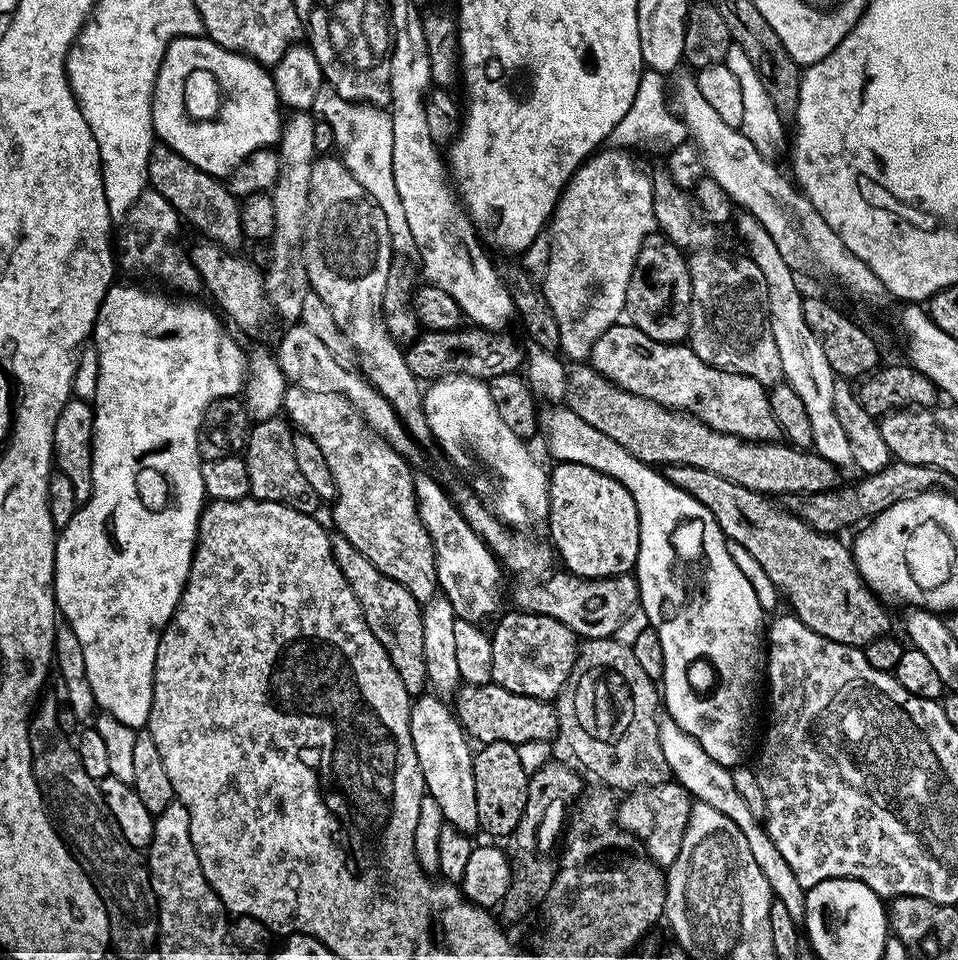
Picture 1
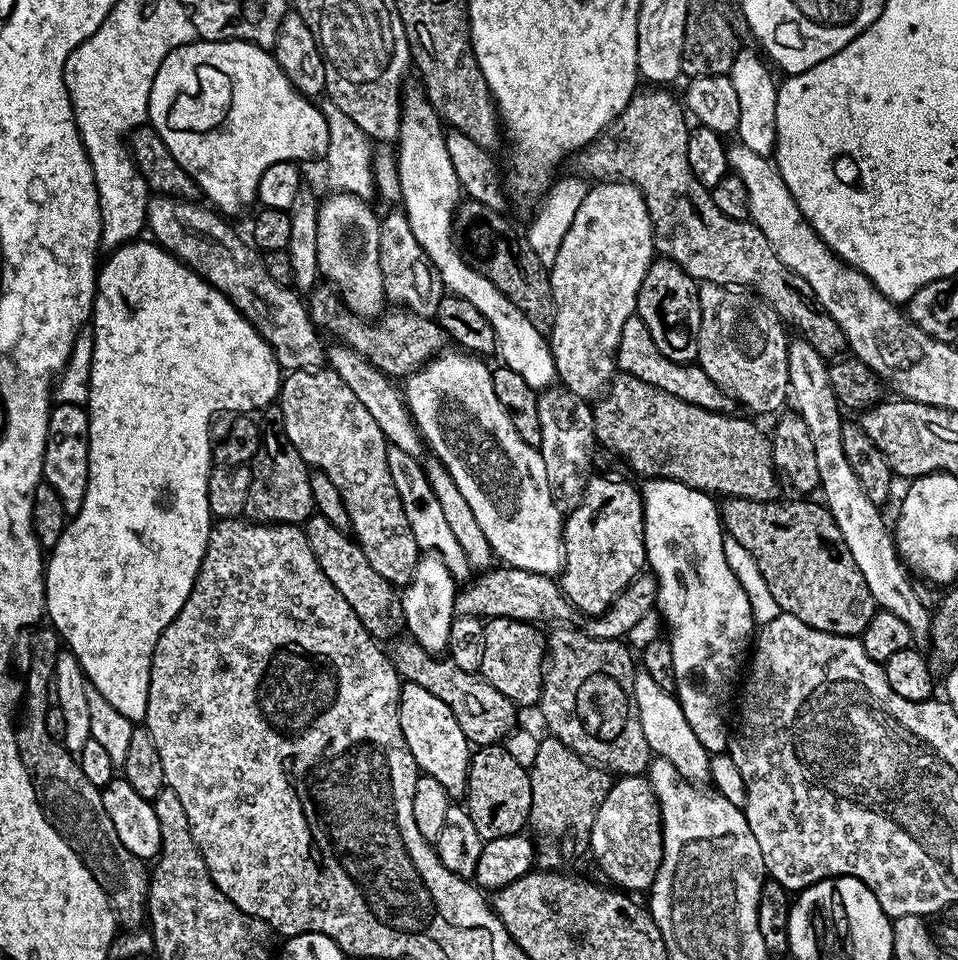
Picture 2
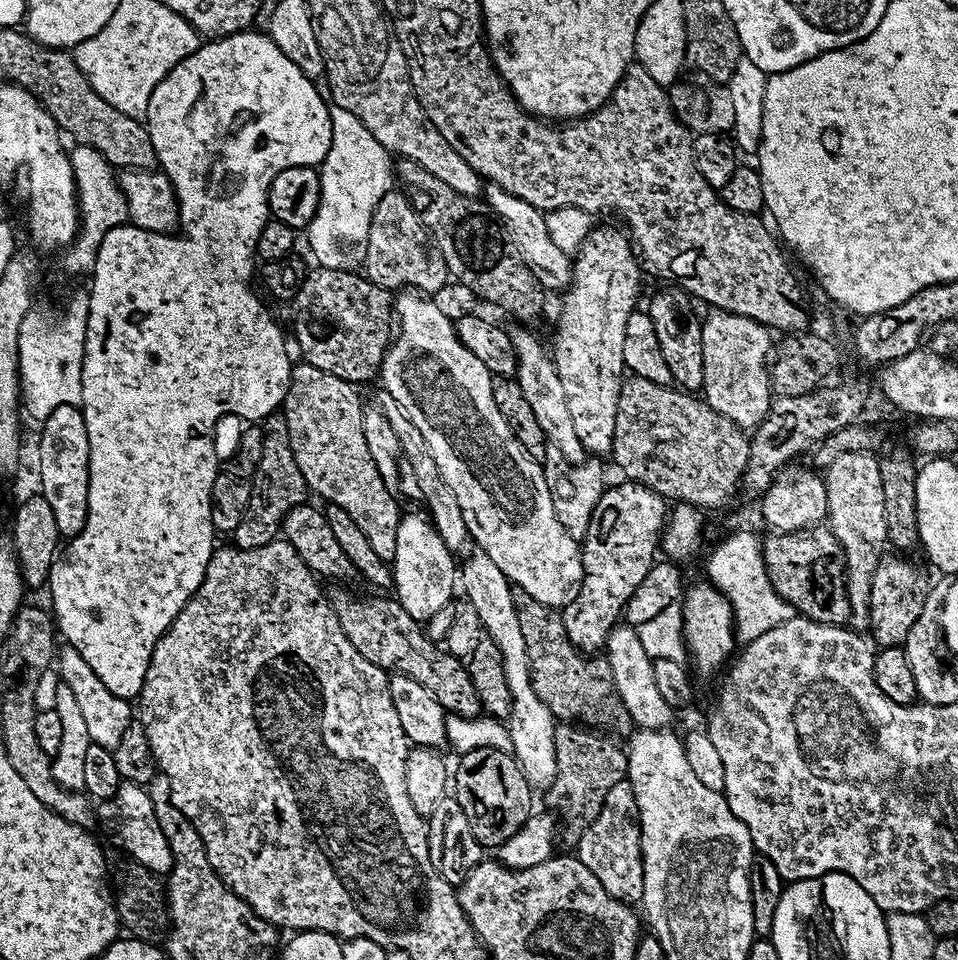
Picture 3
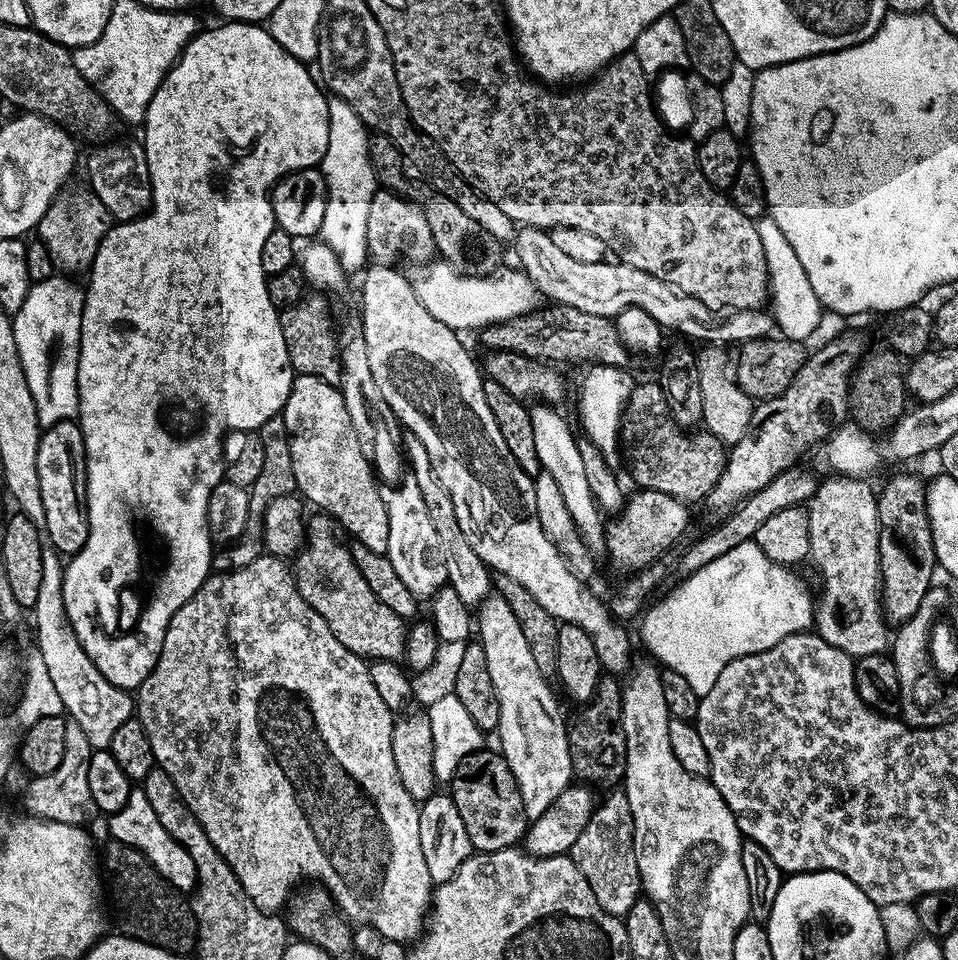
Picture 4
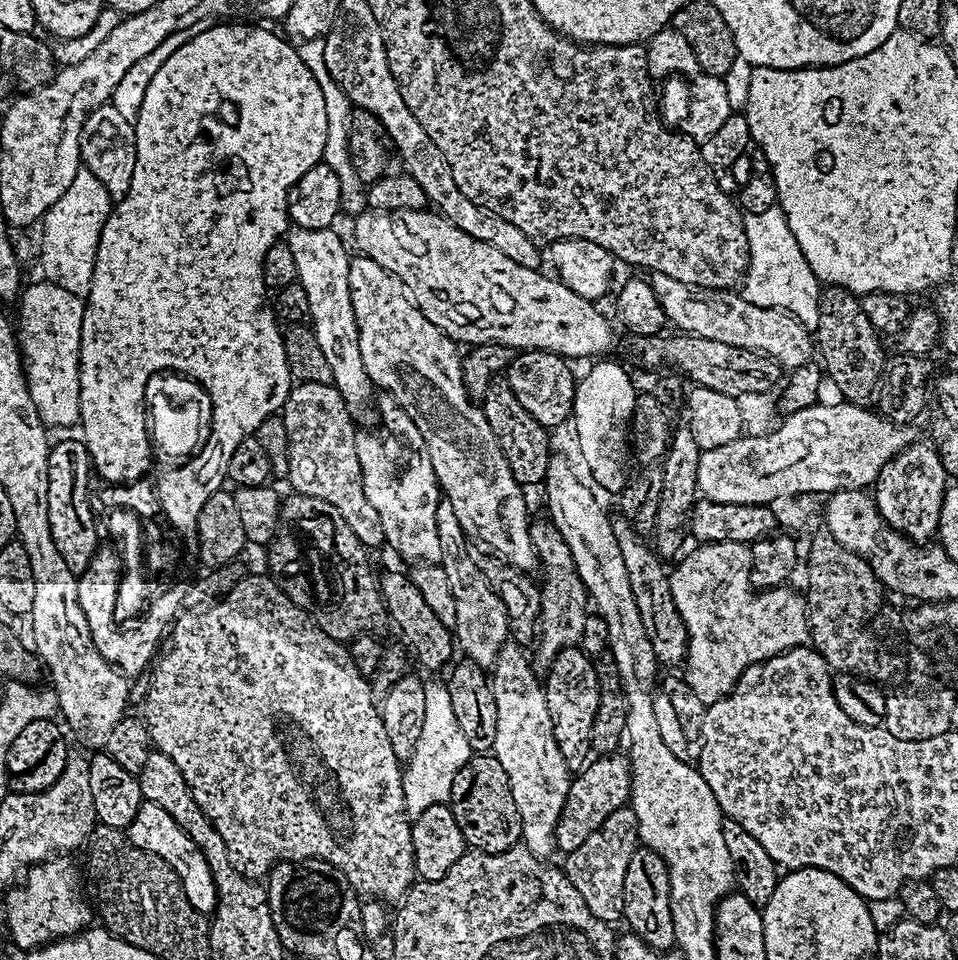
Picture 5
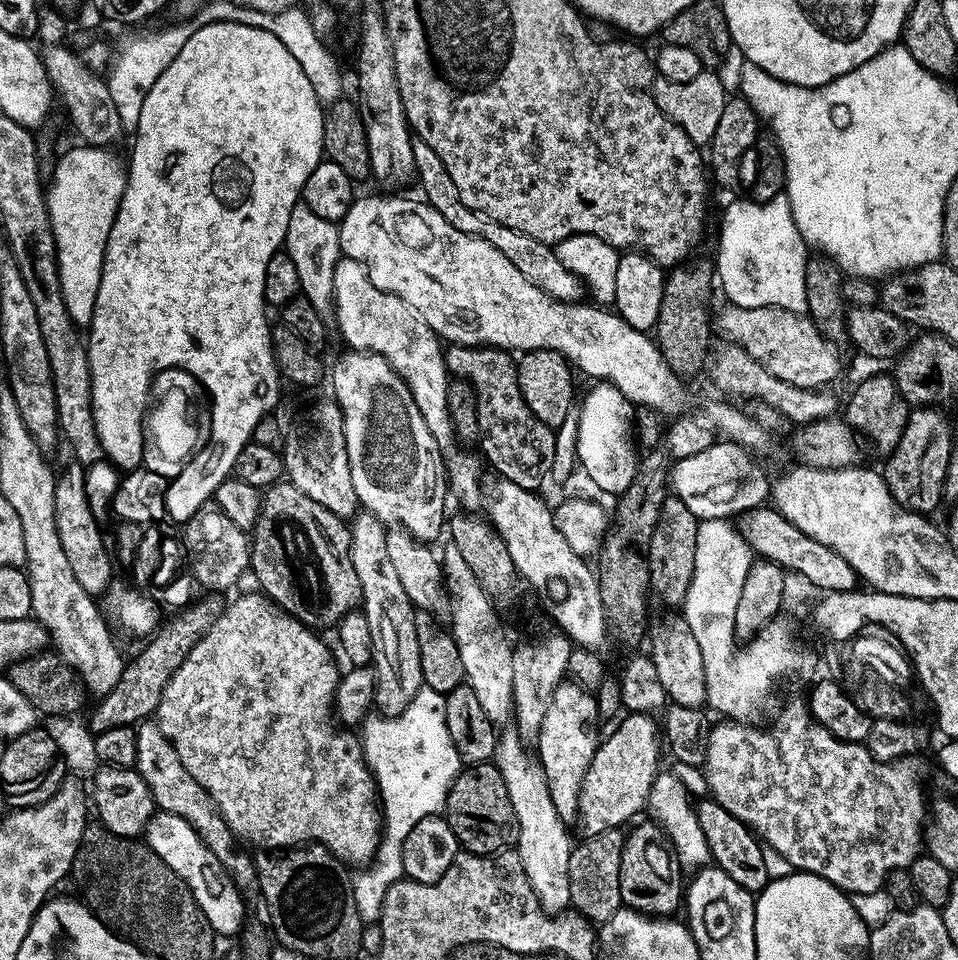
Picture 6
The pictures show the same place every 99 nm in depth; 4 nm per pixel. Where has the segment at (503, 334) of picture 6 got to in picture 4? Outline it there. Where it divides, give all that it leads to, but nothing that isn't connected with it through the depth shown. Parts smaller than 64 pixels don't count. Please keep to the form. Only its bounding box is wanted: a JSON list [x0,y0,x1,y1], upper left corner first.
[411,258,538,334]

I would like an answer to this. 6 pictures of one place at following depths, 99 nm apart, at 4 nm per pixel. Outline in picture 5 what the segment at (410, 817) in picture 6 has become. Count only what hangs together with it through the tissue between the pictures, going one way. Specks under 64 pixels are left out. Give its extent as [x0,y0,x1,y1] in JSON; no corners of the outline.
[403,683,473,818]

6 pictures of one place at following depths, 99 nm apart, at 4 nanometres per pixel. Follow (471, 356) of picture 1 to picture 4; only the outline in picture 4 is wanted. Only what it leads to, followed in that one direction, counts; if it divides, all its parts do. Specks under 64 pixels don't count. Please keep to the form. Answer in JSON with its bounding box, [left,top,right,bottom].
[280,294,341,383]

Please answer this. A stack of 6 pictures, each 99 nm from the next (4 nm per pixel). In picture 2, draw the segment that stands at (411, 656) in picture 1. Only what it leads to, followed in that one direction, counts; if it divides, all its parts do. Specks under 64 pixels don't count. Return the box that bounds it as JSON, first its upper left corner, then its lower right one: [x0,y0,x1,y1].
[302,514,405,642]

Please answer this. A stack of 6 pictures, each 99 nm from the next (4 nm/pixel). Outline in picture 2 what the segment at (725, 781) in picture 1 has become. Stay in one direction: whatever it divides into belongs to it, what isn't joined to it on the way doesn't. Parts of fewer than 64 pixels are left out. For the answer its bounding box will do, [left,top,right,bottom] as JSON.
[634,670,710,785]

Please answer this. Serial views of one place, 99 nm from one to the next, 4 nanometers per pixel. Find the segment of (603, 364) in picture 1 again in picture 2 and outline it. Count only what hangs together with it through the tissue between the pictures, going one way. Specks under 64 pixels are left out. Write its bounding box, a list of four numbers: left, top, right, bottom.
[616,314,734,412]

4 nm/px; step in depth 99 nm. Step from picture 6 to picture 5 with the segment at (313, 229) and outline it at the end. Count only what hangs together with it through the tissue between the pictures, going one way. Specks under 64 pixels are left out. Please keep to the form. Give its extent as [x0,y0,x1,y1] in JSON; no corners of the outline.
[286,227,380,426]

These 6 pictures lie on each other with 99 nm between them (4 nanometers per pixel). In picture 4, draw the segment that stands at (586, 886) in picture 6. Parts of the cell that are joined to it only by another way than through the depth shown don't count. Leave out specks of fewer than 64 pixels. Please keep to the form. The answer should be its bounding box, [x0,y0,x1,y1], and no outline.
[570,790,642,918]

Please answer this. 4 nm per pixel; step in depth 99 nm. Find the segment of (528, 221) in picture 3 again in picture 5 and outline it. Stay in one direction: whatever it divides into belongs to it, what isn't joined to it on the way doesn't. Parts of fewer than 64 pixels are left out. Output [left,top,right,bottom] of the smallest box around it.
[650,272,814,370]

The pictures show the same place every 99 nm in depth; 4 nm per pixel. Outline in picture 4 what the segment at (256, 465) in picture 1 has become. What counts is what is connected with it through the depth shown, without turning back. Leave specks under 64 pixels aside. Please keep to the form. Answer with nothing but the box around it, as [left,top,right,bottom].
[215,415,297,572]

